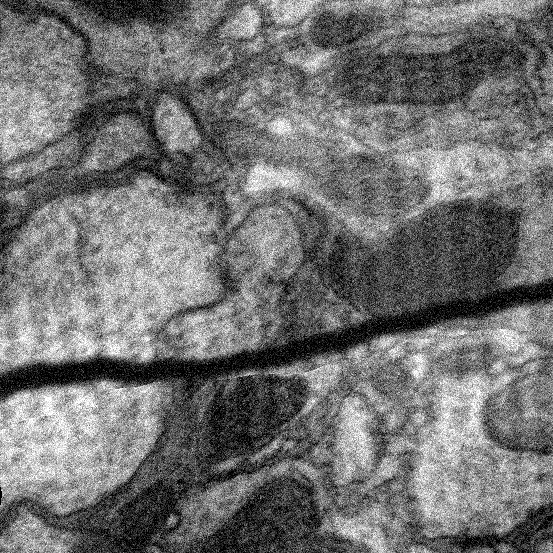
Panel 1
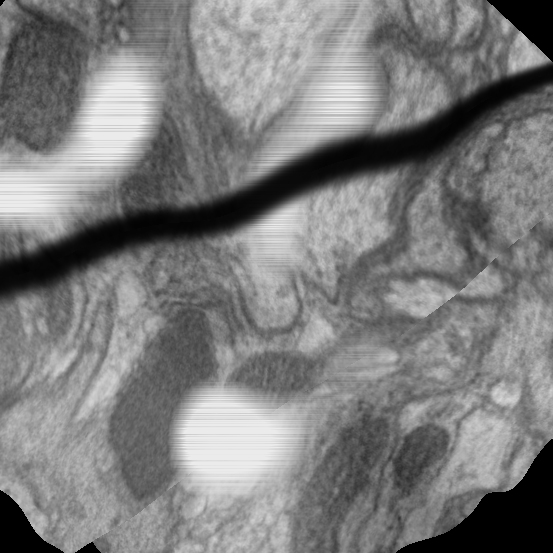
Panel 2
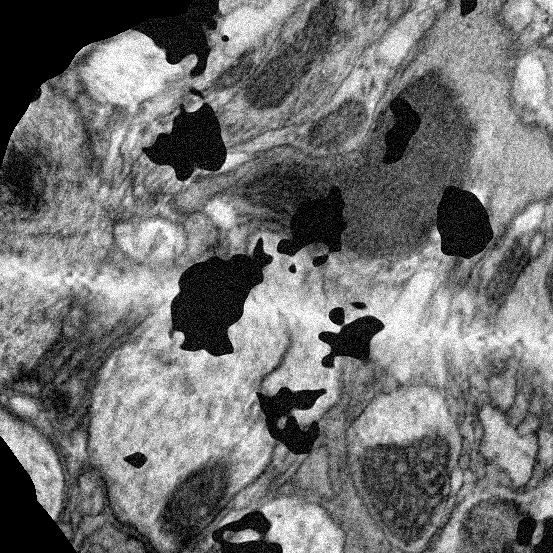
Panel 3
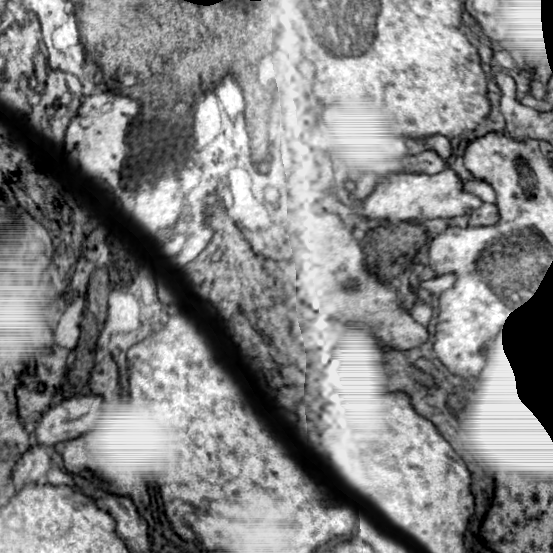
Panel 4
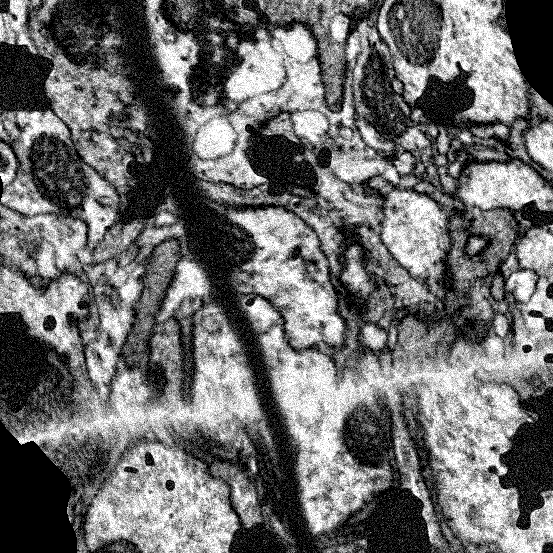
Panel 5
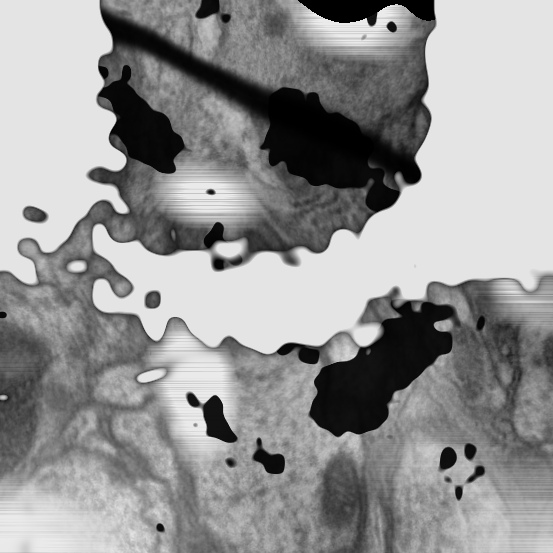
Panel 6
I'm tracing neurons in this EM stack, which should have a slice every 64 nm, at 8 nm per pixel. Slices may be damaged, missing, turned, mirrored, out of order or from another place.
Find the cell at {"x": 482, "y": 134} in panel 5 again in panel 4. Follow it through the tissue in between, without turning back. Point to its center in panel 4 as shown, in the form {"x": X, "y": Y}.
{"x": 440, "y": 143}

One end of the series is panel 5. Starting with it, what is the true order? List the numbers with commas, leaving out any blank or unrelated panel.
5, 4, 6, 2, 1, 3

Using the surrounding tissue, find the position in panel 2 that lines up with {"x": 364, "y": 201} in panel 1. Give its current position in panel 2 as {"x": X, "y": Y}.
{"x": 253, "y": 377}

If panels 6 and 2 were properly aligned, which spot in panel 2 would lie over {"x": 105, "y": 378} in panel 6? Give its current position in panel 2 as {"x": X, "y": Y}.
{"x": 493, "y": 290}

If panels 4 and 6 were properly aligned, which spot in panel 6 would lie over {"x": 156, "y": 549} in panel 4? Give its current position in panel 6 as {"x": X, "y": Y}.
{"x": 185, "y": 538}

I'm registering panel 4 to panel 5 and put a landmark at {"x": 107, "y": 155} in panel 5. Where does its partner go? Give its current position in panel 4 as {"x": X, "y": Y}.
{"x": 35, "y": 191}

